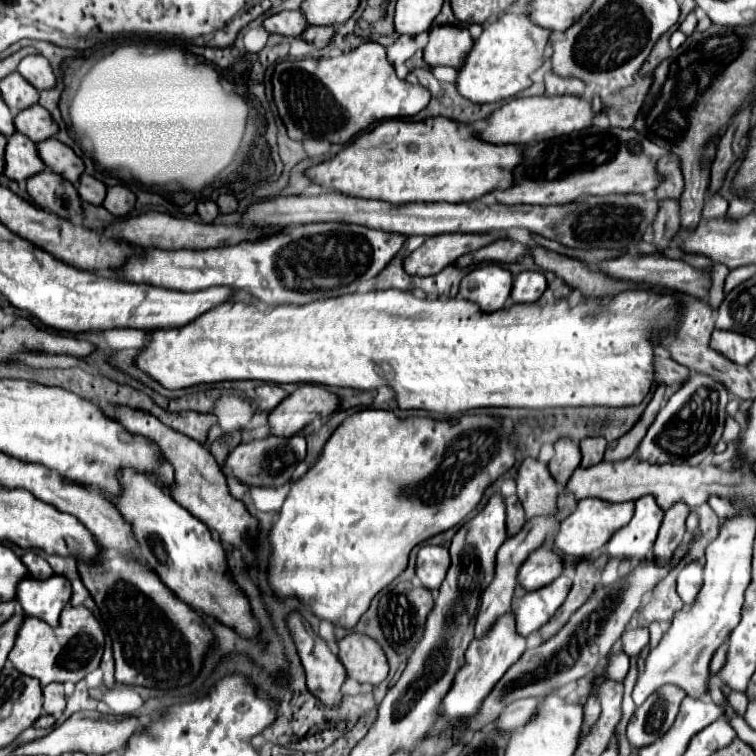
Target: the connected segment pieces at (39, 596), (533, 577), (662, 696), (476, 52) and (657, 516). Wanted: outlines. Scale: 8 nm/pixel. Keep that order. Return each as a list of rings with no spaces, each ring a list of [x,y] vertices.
[[[26,576],[18,582],[16,588],[16,602],[28,616],[36,616],[50,624],[52,628],[58,626],[60,612],[68,604],[72,596],[70,582],[64,576],[50,576],[46,580],[36,580]]]
[[[538,548],[530,552],[526,562],[518,570],[518,588],[524,592],[534,592],[538,588],[544,588],[552,580],[556,580],[562,574],[564,560],[552,550]]]
[[[664,686],[654,692],[630,718],[626,736],[630,746],[644,748],[662,738],[674,724],[680,704],[686,698],[678,686]]]
[[[506,12],[500,18],[488,22],[482,34],[474,40],[472,50],[466,54],[464,64],[458,68],[456,88],[462,98],[474,104],[500,102],[514,98],[518,92],[532,86],[530,74],[544,62],[544,48],[550,32],[536,26],[524,14]]]
[[[642,496],[634,502],[632,520],[614,532],[606,542],[604,554],[608,556],[626,556],[626,558],[646,558],[652,552],[658,528],[662,524],[662,510],[650,496]]]

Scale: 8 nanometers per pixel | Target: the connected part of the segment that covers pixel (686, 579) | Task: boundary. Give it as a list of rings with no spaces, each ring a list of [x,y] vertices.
[[[694,560],[690,564],[686,564],[680,574],[678,574],[678,584],[676,584],[676,590],[678,590],[678,596],[684,600],[684,606],[688,606],[690,602],[694,602],[698,590],[702,588],[702,572],[704,572],[704,564]]]

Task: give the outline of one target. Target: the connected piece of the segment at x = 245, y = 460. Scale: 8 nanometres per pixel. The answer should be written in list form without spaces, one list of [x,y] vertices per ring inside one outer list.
[[[296,434],[292,438],[270,436],[270,438],[264,438],[264,440],[254,440],[254,442],[236,446],[226,460],[226,468],[230,468],[232,474],[246,484],[282,486],[282,484],[290,482],[296,464],[302,462],[304,456],[306,456],[306,438],[302,434]]]

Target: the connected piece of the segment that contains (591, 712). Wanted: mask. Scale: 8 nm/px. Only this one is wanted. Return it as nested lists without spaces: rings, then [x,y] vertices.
[[[596,692],[588,698],[586,706],[584,706],[584,724],[582,724],[582,736],[586,736],[590,732],[590,728],[596,724],[600,716],[600,700],[596,696]]]

